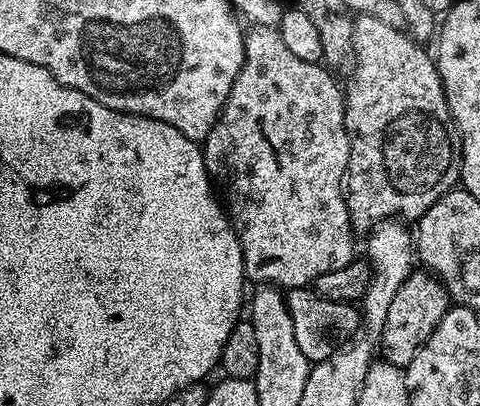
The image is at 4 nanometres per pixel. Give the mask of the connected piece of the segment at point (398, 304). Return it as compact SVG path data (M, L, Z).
M413 271L398 287L390 311L386 311L386 323L380 332L378 353L383 360L397 365L402 370L407 370L408 364L418 355L426 339L438 327L438 323L448 314L450 298L438 278L427 271Z

